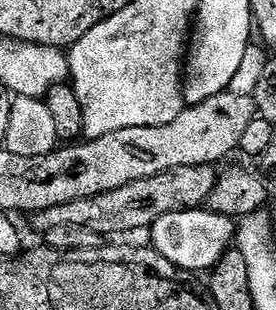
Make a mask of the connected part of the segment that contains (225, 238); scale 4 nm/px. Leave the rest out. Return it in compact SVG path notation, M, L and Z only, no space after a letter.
M205 208L172 212L155 221L150 230L151 246L170 263L191 273L210 271L235 240L236 225L233 218L220 216Z

